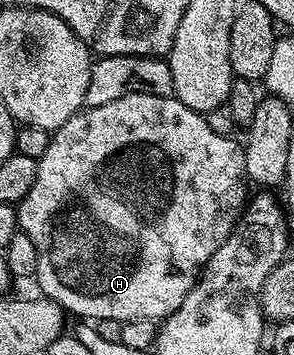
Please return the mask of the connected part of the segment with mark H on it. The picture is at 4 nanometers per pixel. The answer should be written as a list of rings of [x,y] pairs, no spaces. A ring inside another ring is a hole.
[[[134,93],[126,97],[118,97],[118,101],[110,101],[110,105],[98,105],[77,111],[70,121],[66,121],[51,132],[46,153],[38,161],[38,177],[34,181],[30,193],[18,205],[20,217],[19,230],[34,241],[34,249],[38,249],[38,269],[34,276],[35,282],[40,282],[43,298],[53,299],[63,307],[69,316],[80,315],[81,320],[95,321],[98,319],[113,319],[119,323],[135,319],[154,319],[163,321],[171,317],[186,301],[186,293],[196,284],[200,273],[218,253],[218,249],[228,238],[250,198],[250,180],[246,173],[244,148],[231,135],[214,133],[210,129],[207,118],[201,112],[182,105],[172,95],[147,95]]]

